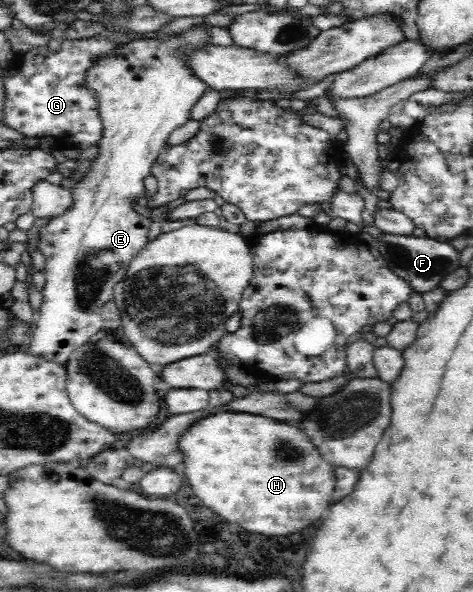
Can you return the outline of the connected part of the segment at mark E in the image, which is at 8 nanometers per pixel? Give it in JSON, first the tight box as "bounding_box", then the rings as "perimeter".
{"bounding_box":[26,23,212,365],"perimeter":[[[201,23],[201,25],[193,25],[185,31],[181,31],[177,35],[177,40],[170,41],[156,41],[156,40],[137,40],[131,43],[127,43],[123,48],[118,50],[118,57],[102,60],[97,63],[95,67],[92,68],[88,73],[88,83],[89,86],[99,95],[99,103],[101,110],[101,118],[103,118],[103,137],[100,141],[96,143],[99,153],[96,155],[95,159],[91,161],[89,171],[81,179],[81,181],[76,184],[69,185],[69,190],[73,192],[75,196],[75,205],[71,211],[67,211],[65,215],[61,217],[55,217],[55,219],[50,220],[47,225],[39,229],[39,241],[37,241],[37,249],[39,253],[43,253],[45,257],[45,285],[43,286],[42,295],[43,302],[39,307],[40,317],[36,321],[35,331],[33,331],[33,339],[31,343],[26,346],[28,351],[33,352],[33,354],[41,356],[41,358],[46,360],[51,360],[55,363],[66,365],[67,358],[73,350],[77,347],[83,345],[85,342],[95,335],[99,330],[104,328],[104,319],[101,317],[102,307],[108,301],[114,299],[114,287],[117,283],[121,282],[126,277],[126,271],[136,255],[145,249],[145,245],[148,243],[147,233],[151,229],[151,218],[147,219],[141,214],[138,214],[131,205],[137,201],[137,197],[145,196],[145,188],[143,185],[143,180],[145,177],[150,175],[151,166],[155,163],[155,159],[160,155],[161,149],[169,139],[169,135],[172,131],[175,131],[181,125],[185,125],[191,117],[192,109],[196,106],[197,101],[201,99],[201,96],[205,94],[210,88],[196,75],[196,71],[189,66],[189,57],[193,55],[193,52],[197,52],[206,49],[208,46],[212,45],[212,37],[210,30],[212,29],[209,23]]]}

